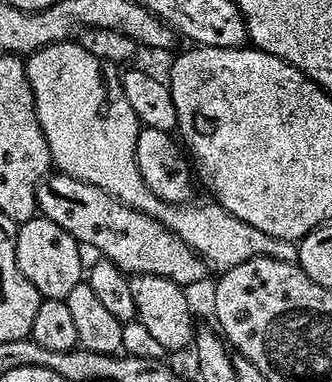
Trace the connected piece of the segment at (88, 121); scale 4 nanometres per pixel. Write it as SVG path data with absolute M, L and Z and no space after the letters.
M66 42L49 44L37 52L28 53L25 60L25 73L31 82L33 105L37 111L39 126L47 138L47 146L51 150L58 173L74 176L83 182L91 182L91 186L99 186L103 190L107 190L107 194L122 200L124 204L129 204L135 210L163 222L163 226L167 226L175 234L179 234L179 238L183 238L183 242L187 242L187 246L194 248L205 260L206 265L213 267L214 264L217 270L239 266L239 262L247 262L256 256L266 256L292 264L297 263L297 244L294 241L263 234L263 230L255 230L255 226L235 218L216 202L169 204L166 200L159 199L145 185L143 174L139 174L135 154L139 121L135 110L131 110L131 102L127 102L127 94L123 94L121 78L116 67L95 58L95 54L88 52L80 42Z

